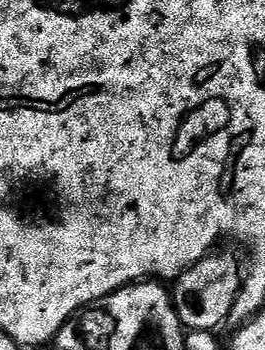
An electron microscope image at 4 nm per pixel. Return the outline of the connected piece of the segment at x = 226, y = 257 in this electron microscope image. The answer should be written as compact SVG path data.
M214 252L189 269L184 269L176 278L171 292L175 298L177 312L186 330L217 331L225 320L233 317L235 301L241 291L243 265L237 262L233 253Z

